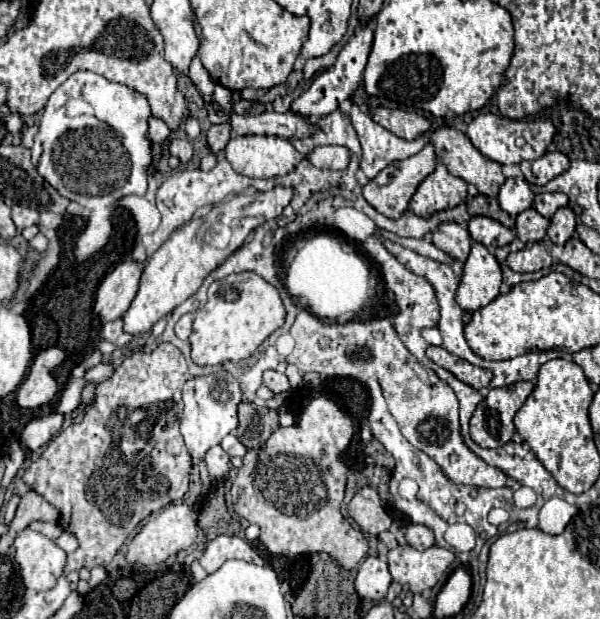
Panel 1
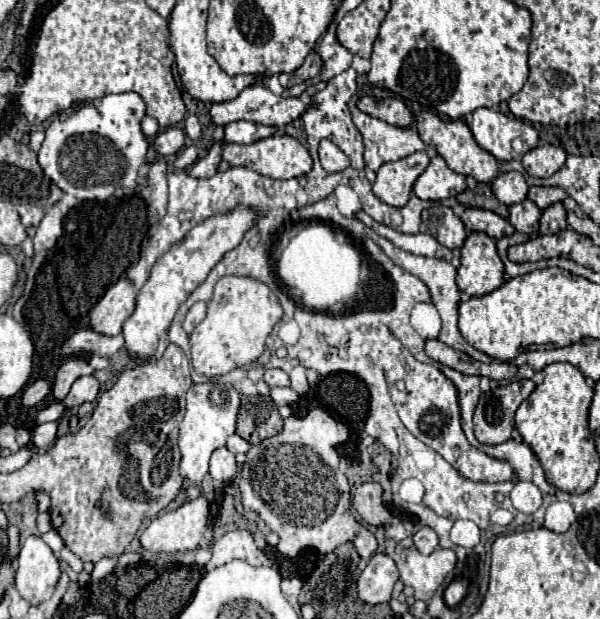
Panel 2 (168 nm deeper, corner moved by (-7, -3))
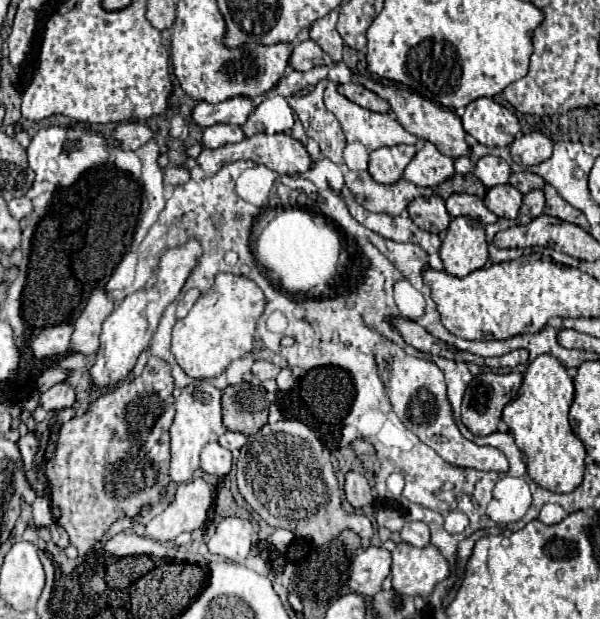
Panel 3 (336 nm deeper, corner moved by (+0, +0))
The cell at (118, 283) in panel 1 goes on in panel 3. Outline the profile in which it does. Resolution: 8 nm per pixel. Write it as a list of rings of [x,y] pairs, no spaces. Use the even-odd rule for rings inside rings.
[[[96,288],[88,298],[88,304],[82,310],[80,318],[74,324],[74,334],[72,334],[74,352],[82,352],[86,356],[98,352],[102,324],[112,314],[112,310],[114,310],[114,300],[108,296],[104,288]]]

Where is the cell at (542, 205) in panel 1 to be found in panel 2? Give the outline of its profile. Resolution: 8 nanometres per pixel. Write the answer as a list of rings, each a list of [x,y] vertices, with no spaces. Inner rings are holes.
[[[529,187],[527,197],[531,201],[535,201],[539,209],[545,209],[551,203],[563,201],[567,195],[565,195],[565,191],[561,191],[561,187]]]

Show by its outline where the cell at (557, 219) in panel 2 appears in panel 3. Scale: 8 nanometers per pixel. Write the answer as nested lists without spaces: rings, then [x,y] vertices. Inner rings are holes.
[[[542,190],[528,192],[528,194],[524,194],[524,202],[522,202],[520,214],[522,216],[530,216],[530,218],[538,218],[538,216],[544,214],[544,208],[546,208],[544,192]]]

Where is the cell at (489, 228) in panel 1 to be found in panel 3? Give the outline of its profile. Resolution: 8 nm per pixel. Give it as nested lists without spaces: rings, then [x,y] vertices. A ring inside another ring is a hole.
[[[452,194],[446,200],[446,208],[452,218],[468,216],[468,218],[478,220],[482,226],[494,224],[498,220],[498,216],[494,216],[478,196],[470,196],[470,194]]]

